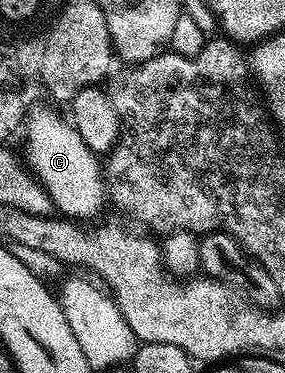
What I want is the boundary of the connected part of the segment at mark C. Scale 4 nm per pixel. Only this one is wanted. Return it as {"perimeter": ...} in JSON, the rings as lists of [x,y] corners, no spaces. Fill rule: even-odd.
{"perimeter":[[[49,103],[32,105],[26,113],[26,160],[29,171],[42,189],[50,195],[50,203],[63,217],[75,222],[90,220],[104,204],[104,176],[100,171],[99,157],[86,145],[73,123],[62,116]]]}

